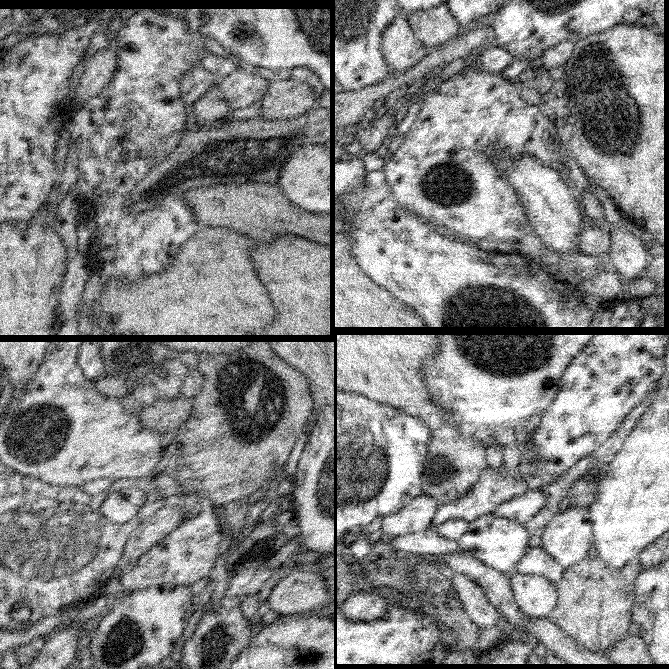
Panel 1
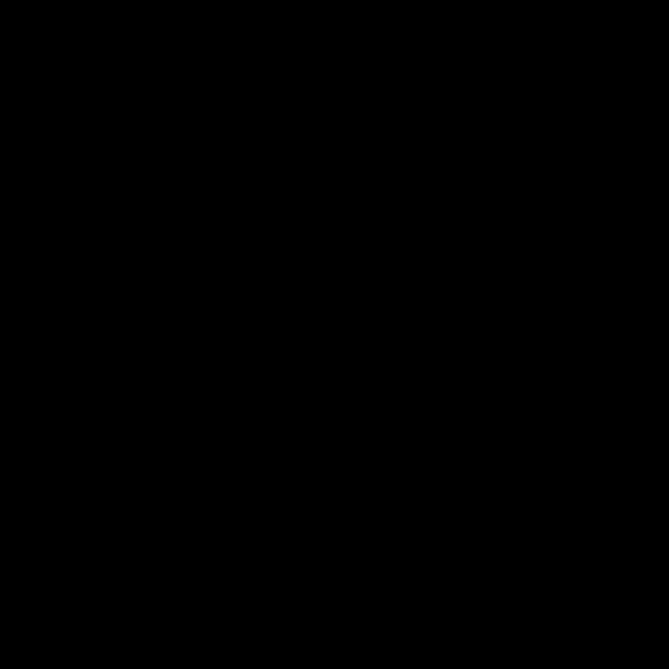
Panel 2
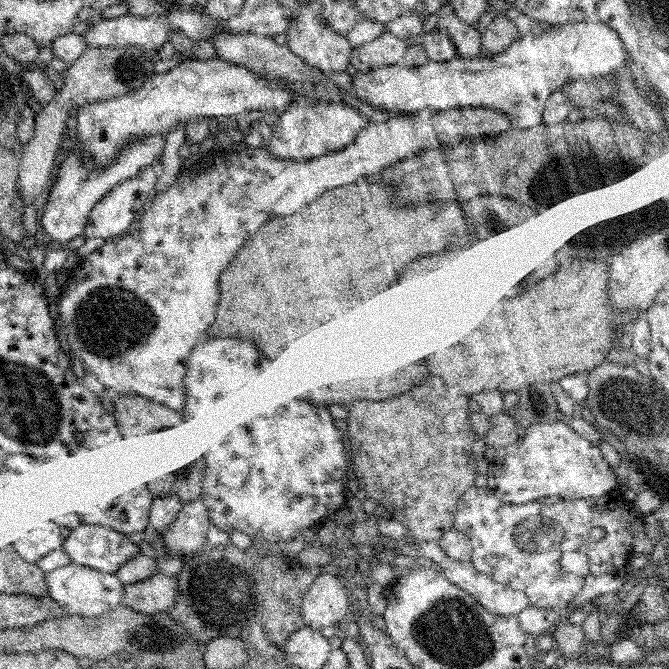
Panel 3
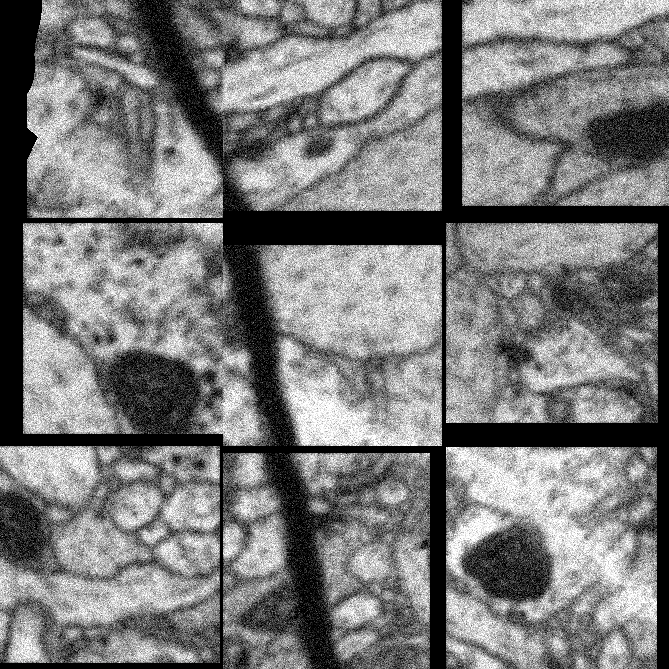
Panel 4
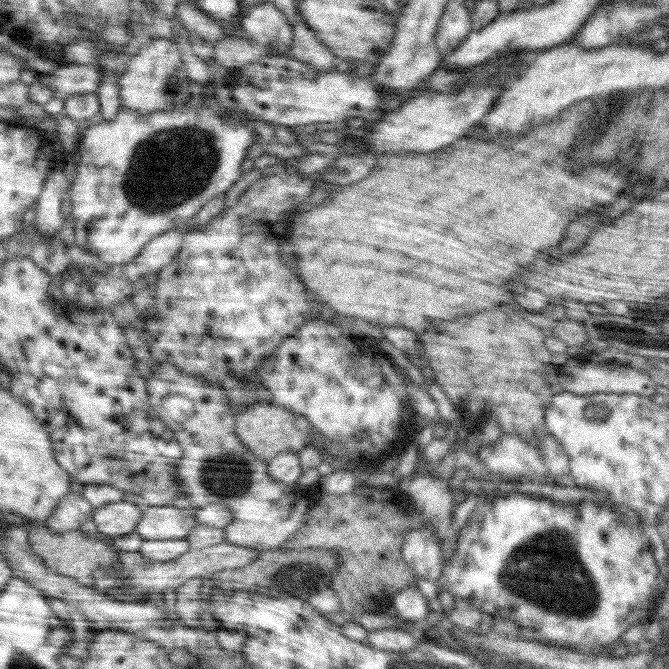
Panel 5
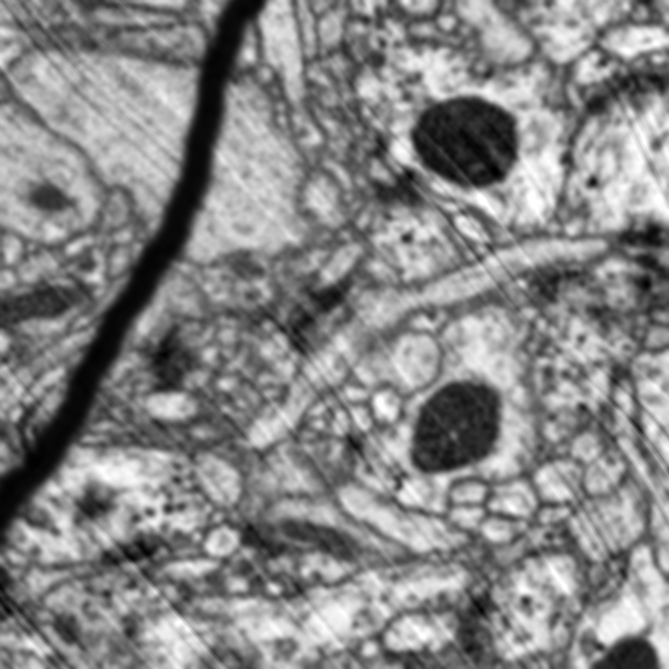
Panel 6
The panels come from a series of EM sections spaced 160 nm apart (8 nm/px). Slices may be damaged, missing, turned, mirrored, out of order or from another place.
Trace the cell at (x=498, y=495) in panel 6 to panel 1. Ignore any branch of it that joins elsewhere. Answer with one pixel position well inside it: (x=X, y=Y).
(x=497, y=543)

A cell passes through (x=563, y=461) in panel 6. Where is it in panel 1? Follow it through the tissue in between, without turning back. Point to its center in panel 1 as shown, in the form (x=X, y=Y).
(x=567, y=538)

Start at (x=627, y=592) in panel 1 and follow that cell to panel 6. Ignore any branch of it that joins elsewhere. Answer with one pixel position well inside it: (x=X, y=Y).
(x=603, y=529)

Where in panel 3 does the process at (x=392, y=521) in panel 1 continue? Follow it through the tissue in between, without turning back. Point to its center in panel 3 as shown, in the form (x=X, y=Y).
(x=189, y=534)

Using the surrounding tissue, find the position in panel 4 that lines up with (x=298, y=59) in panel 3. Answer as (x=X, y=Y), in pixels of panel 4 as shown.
(x=323, y=35)

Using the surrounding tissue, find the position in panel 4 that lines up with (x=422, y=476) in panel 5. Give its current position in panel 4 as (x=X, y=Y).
(x=382, y=496)

